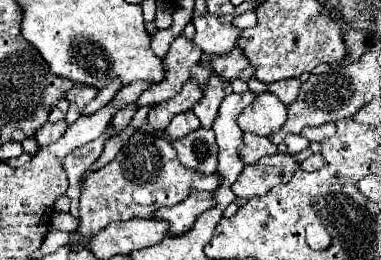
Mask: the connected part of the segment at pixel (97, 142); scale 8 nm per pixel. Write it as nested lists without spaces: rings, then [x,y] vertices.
[[[106,129],[106,133],[102,133],[98,139],[94,139],[94,141],[90,141],[90,143],[82,145],[82,147],[78,147],[78,149],[74,149],[74,151],[62,161],[62,165],[64,165],[66,173],[68,173],[68,181],[70,181],[70,187],[68,187],[68,193],[66,193],[66,195],[68,195],[70,203],[72,203],[70,213],[72,213],[74,217],[78,217],[80,179],[82,179],[84,171],[90,169],[90,167],[94,165],[94,161],[100,157],[108,135],[110,135],[110,129]]]

